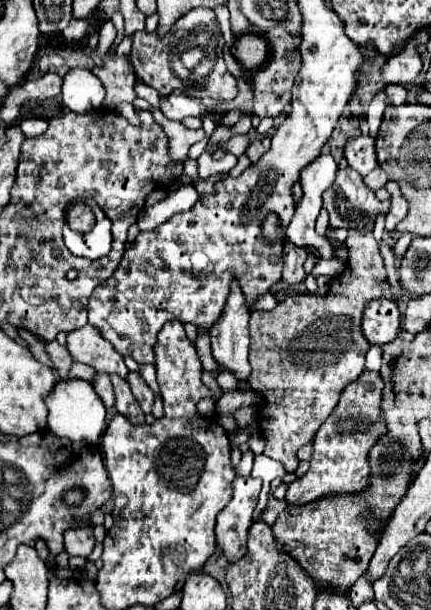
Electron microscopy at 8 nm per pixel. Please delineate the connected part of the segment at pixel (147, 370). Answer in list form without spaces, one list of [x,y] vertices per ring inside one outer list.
[[[144,364],[140,366],[140,372],[142,373],[146,383],[150,385],[150,389],[152,389],[156,395],[160,395],[160,391],[158,391],[155,367],[151,364]]]

